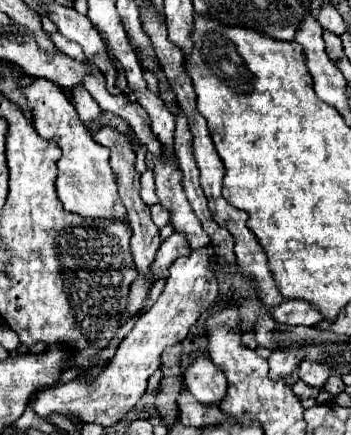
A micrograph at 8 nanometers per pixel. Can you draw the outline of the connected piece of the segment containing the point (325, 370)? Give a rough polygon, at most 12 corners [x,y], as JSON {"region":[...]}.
{"region":[[302,360],[298,376],[312,388],[322,388],[330,376],[324,362]]}

